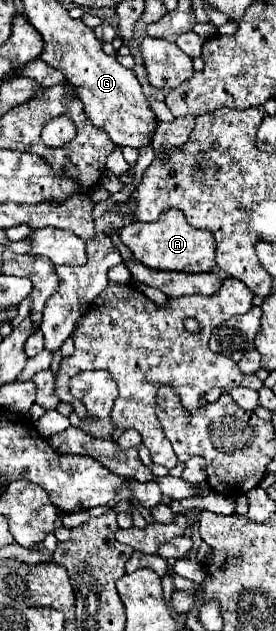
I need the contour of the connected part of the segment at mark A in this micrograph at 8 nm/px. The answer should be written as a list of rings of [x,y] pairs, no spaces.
[[[168,208],[156,222],[144,224],[128,224],[120,228],[120,240],[130,248],[130,252],[154,270],[170,270],[170,272],[210,272],[214,262],[214,236],[206,228],[192,228],[180,210]]]

